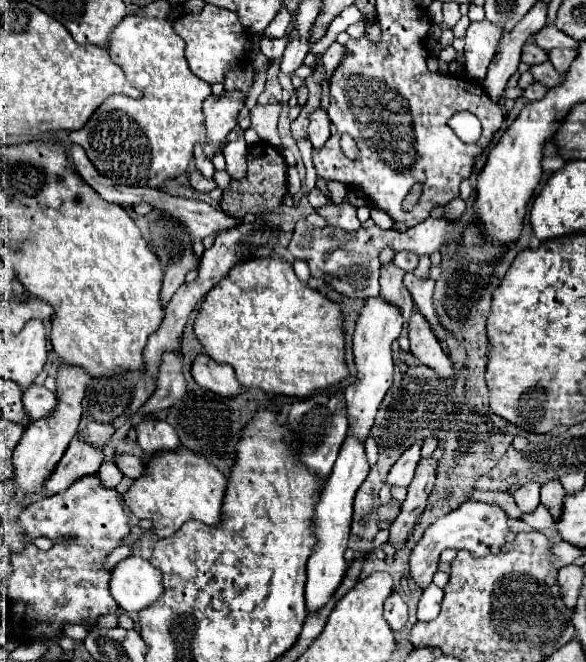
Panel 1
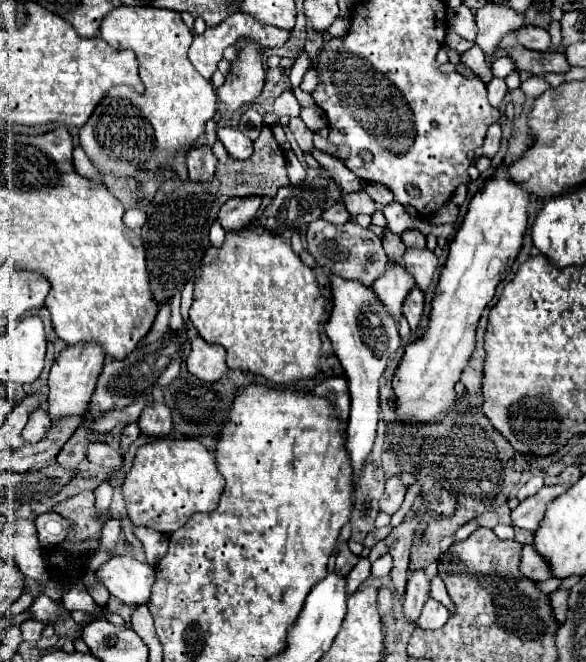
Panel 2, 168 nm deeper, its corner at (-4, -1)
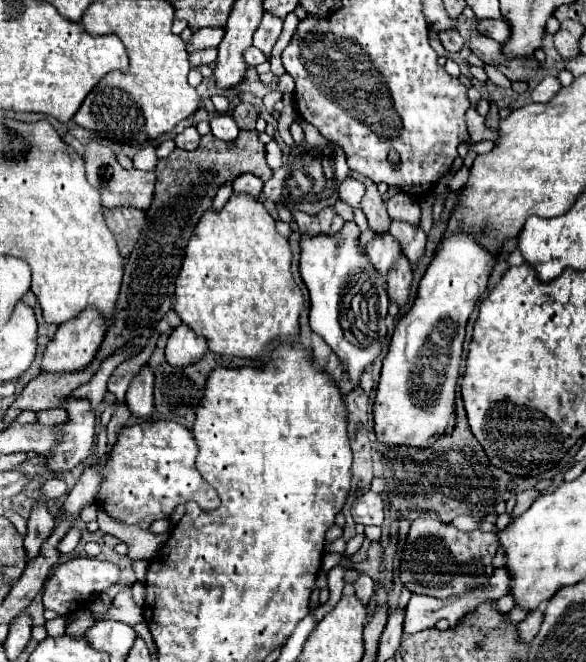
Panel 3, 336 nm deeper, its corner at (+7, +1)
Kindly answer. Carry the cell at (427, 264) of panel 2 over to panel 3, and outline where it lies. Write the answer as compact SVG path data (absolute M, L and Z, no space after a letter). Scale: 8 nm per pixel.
M391 222L391 236L397 238L397 242L401 244L401 252L403 256L411 262L417 264L425 252L425 234L419 226L411 226L407 222Z

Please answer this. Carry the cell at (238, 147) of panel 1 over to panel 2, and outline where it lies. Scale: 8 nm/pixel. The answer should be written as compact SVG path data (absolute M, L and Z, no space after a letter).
M218 128L218 138L234 160L246 160L252 156L252 140L246 138L238 128Z

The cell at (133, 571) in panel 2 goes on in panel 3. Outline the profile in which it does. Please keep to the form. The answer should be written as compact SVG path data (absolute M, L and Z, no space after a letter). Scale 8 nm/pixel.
M75 558L69 560L65 564L59 564L53 572L53 576L47 580L45 584L45 592L43 592L43 606L45 610L53 610L61 616L65 614L73 614L77 610L83 608L83 604L87 602L89 596L93 594L101 594L107 588L119 584L121 580L121 568L113 562L107 560L99 560L99 558Z

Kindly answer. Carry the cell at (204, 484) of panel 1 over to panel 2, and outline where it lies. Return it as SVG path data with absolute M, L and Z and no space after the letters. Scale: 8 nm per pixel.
M154 438L138 448L132 468L124 476L122 496L132 524L172 534L192 514L212 512L224 486L226 482L216 468L214 454L196 438Z

